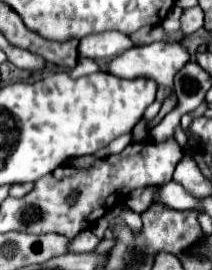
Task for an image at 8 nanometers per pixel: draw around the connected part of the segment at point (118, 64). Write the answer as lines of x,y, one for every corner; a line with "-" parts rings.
154,42
148,46
134,46
116,56
108,64
108,72
120,78
152,76
160,86
172,88
174,72
190,60
188,50
182,44

